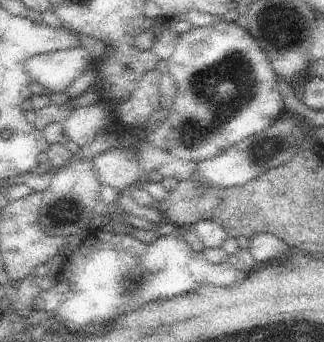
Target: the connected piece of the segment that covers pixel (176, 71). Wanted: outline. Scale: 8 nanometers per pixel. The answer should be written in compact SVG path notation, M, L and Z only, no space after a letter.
M223 17L220 20L205 27L193 27L189 31L184 31L179 34L177 43L175 44L174 52L166 61L166 71L168 71L177 82L177 95L173 105L169 108L167 117L154 129L145 133L146 140L155 147L161 148L171 155L177 156L182 160L194 161L199 163L203 160L213 159L217 157L222 151L228 150L234 144L238 144L243 140L249 139L251 136L267 131L285 112L284 100L278 91L279 78L276 76L266 53L261 49L261 46L256 42L256 39L236 21L231 22L225 20Z

